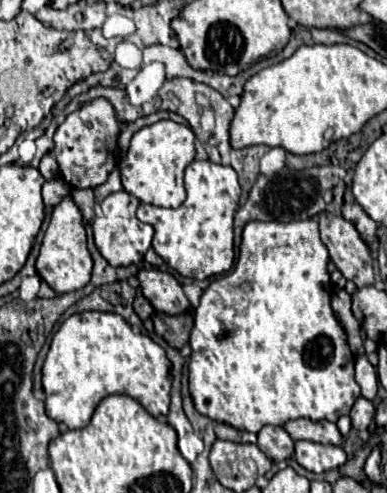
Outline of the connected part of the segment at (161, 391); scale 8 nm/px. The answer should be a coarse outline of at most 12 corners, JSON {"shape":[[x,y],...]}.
{"shape":[[115,313],[53,335],[47,415],[85,427],[99,401],[167,415],[171,361]]}

